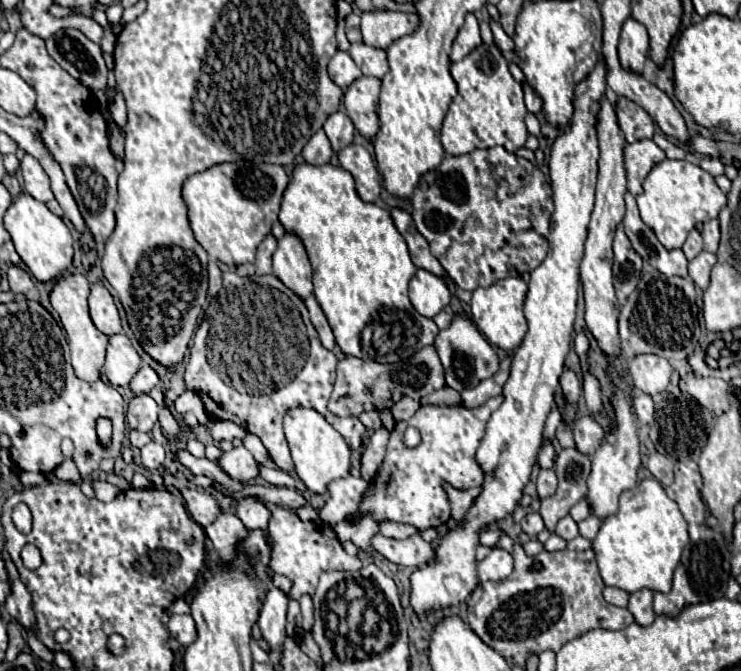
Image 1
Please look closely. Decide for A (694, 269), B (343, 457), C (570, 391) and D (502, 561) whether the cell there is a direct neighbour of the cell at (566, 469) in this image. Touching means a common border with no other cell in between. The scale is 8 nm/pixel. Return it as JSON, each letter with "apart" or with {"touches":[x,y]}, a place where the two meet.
{"A":"apart","B":"apart","C":"apart","D":"apart"}

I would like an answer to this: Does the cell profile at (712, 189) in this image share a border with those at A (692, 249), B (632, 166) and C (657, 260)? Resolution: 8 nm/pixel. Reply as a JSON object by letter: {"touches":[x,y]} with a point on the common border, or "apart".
{"A":{"touches":[687,236]},"B":{"touches":[647,175]},"C":{"touches":[650,228]}}

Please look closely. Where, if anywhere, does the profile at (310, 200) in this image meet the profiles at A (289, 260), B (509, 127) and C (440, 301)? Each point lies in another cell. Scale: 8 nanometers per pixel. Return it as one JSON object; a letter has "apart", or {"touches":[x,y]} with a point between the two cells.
{"A":{"touches":[307,256]},"B":"apart","C":{"touches":[411,302]}}

